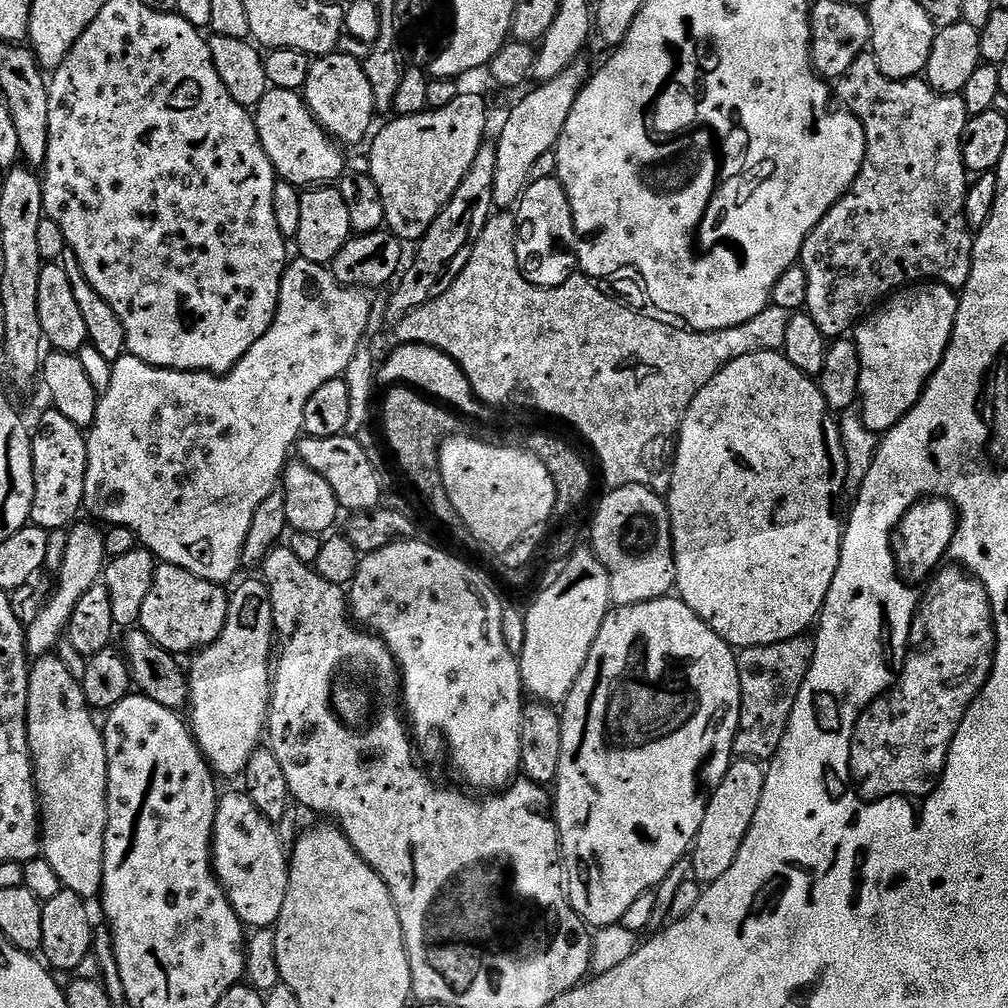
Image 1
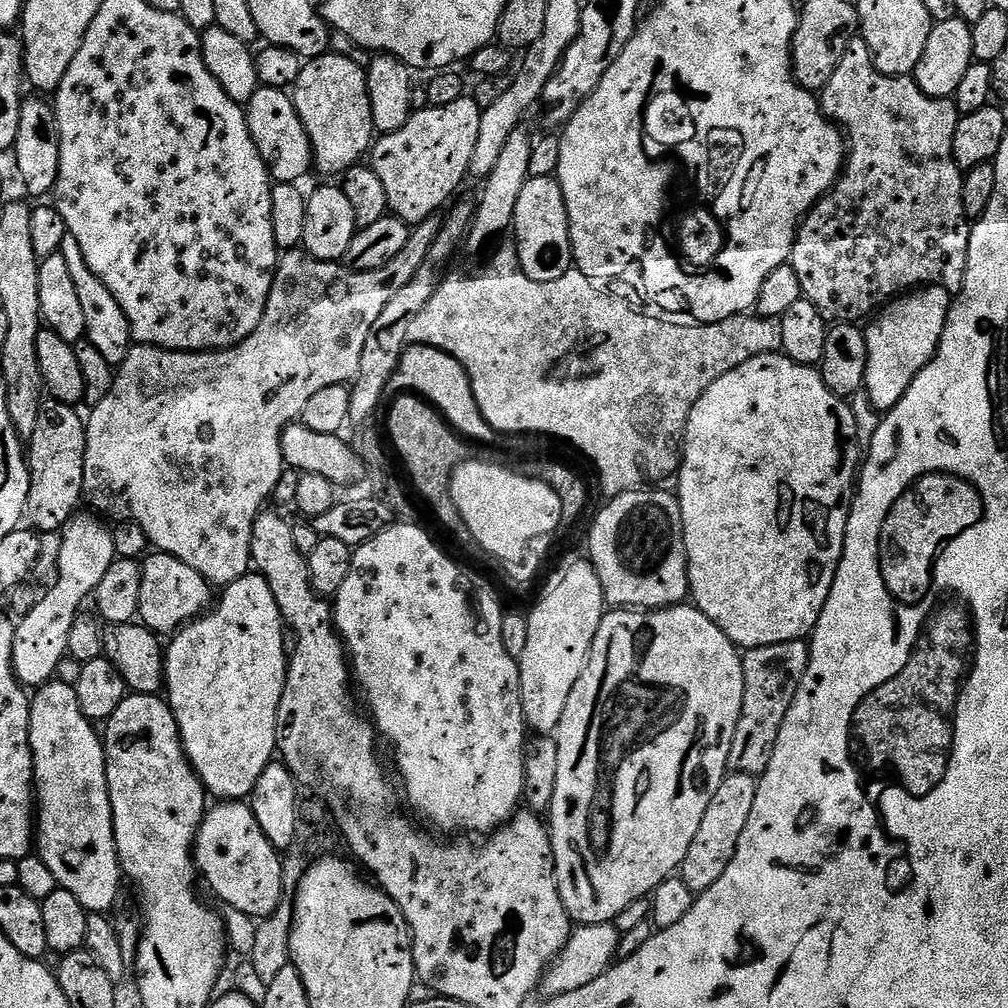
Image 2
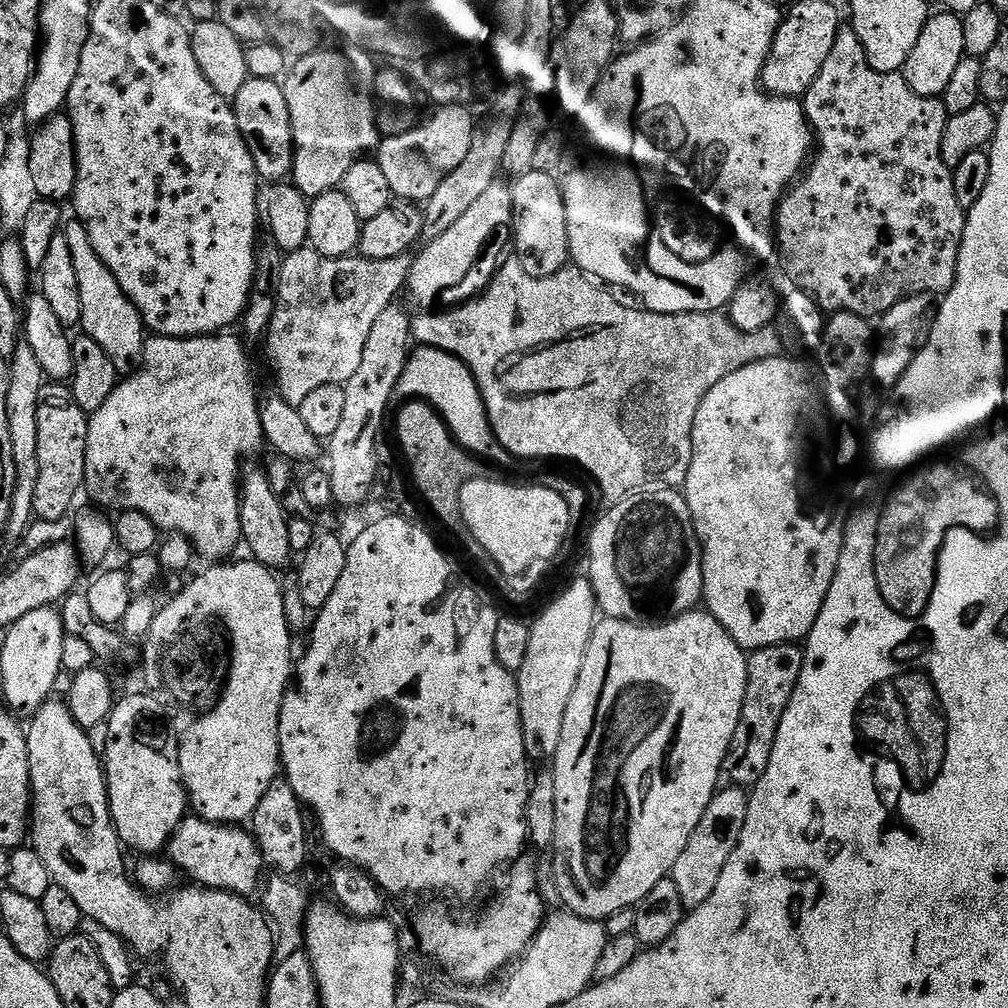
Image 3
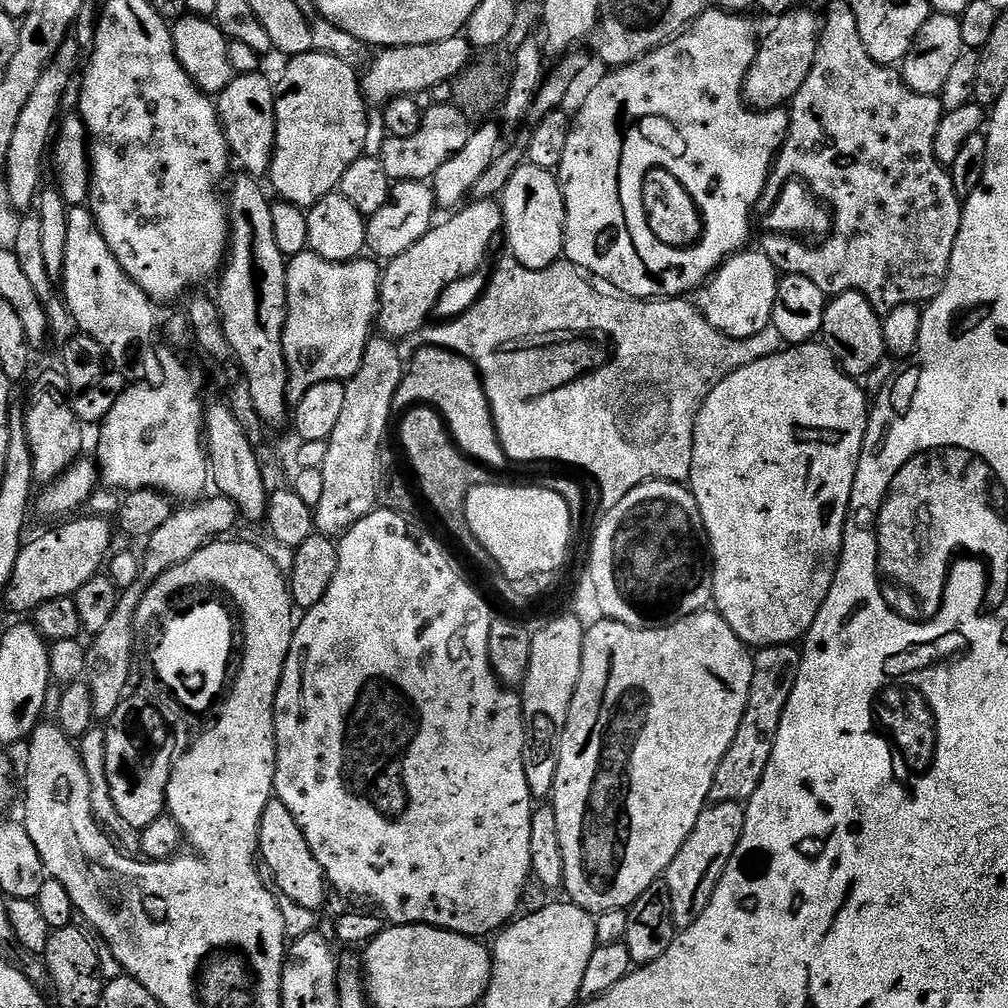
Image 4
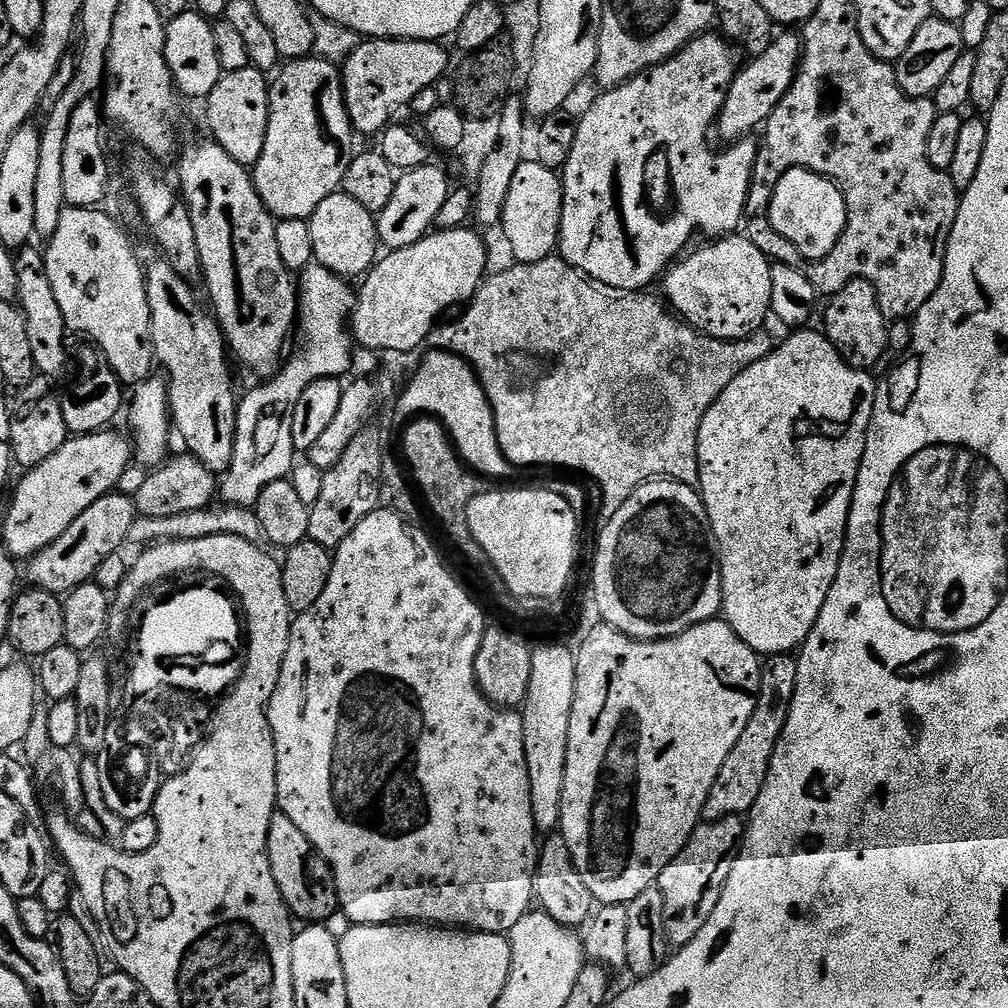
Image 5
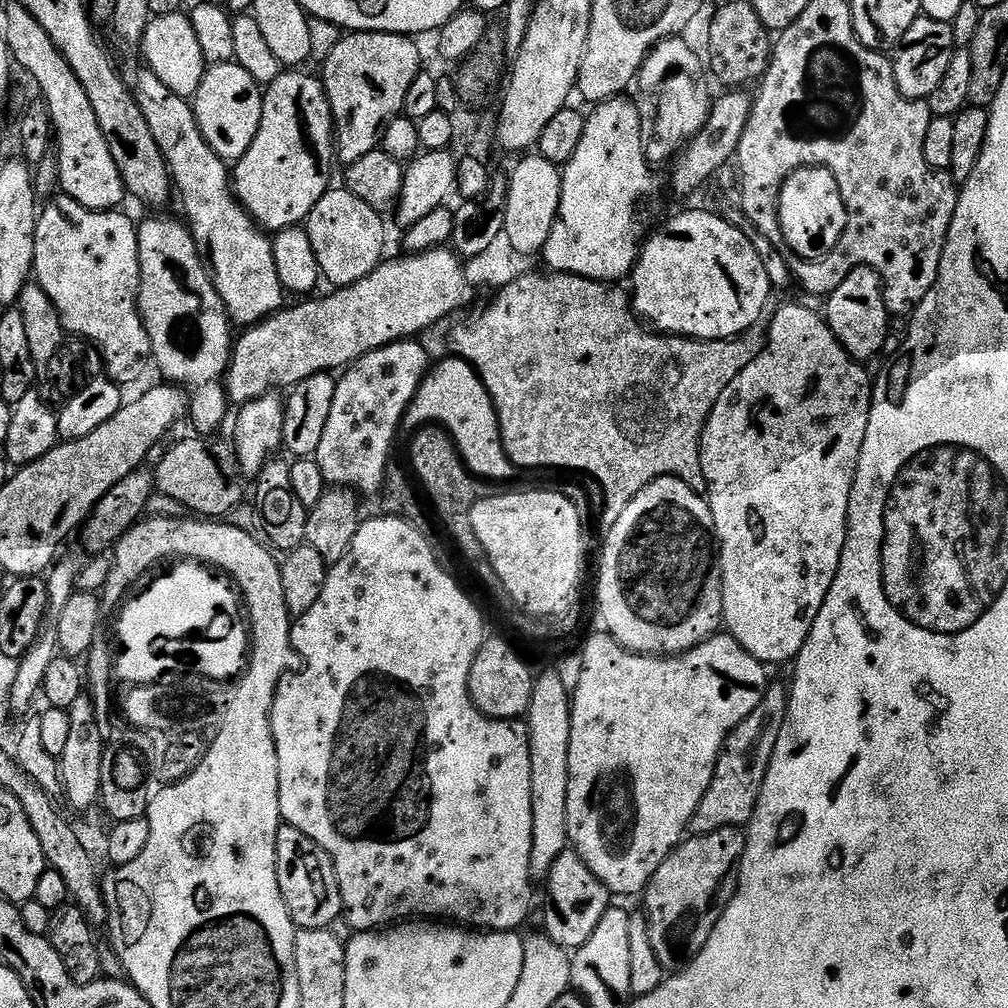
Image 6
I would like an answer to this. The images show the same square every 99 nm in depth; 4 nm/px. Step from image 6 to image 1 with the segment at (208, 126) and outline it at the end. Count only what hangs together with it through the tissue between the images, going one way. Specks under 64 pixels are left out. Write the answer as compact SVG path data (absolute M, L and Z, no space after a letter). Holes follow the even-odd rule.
M269 87L254 109L254 119L262 150L266 150L281 181L297 186L324 186L345 175L345 149L313 118L300 92Z

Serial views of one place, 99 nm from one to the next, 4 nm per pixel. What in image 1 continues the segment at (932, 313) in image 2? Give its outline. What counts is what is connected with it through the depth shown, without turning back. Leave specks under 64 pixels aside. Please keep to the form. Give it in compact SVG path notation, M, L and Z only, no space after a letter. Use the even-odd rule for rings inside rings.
M916 282L881 303L854 329L860 359L860 394L866 426L883 434L920 400L932 375L940 368L952 341L959 295L945 284Z

